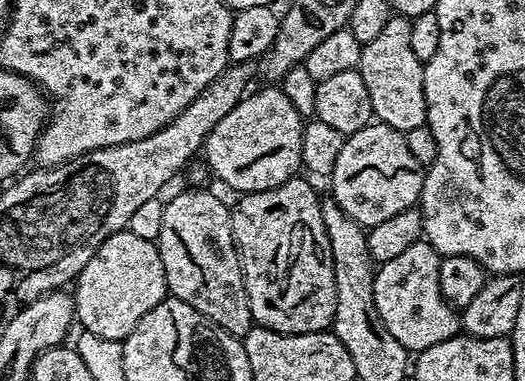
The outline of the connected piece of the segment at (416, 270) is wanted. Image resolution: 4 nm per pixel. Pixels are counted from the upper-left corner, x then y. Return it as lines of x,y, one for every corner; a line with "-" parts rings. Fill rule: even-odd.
414,247
408,249
407,251
403,251
403,255
395,255
395,259
391,259
390,261
384,262
380,266
377,277
374,276
372,278
373,282
373,294
375,295
375,303
377,304
377,314
379,314
384,320
385,324
392,327
400,336
403,338
406,346
410,350
420,351
422,349
426,349
427,347
435,347
435,343
443,343
443,339
451,339
452,337
458,336
462,332
462,314
458,312
456,308
447,307
449,309
421,309
421,253
420,248

